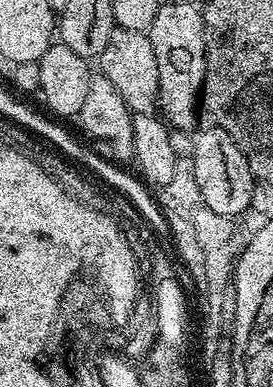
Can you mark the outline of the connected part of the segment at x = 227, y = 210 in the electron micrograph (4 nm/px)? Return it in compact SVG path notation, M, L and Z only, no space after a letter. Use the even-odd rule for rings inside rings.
M208 125L190 150L193 173L201 190L203 201L214 213L237 217L252 203L254 180L252 170L238 145L222 128Z

